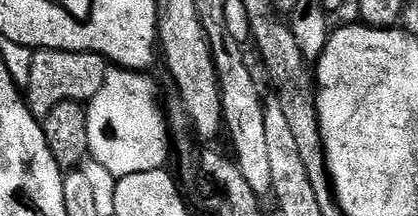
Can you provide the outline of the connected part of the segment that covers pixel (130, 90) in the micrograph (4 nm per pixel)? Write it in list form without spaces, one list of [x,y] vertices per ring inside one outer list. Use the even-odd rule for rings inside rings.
[[[110,70],[109,75],[103,81],[103,89],[99,89],[99,93],[95,93],[95,97],[87,103],[89,154],[94,162],[103,166],[117,179],[127,177],[131,173],[160,171],[166,166],[169,151],[171,155],[171,131],[167,126],[162,104],[161,107],[157,104],[157,91],[153,88],[149,77],[148,74],[139,71]]]

